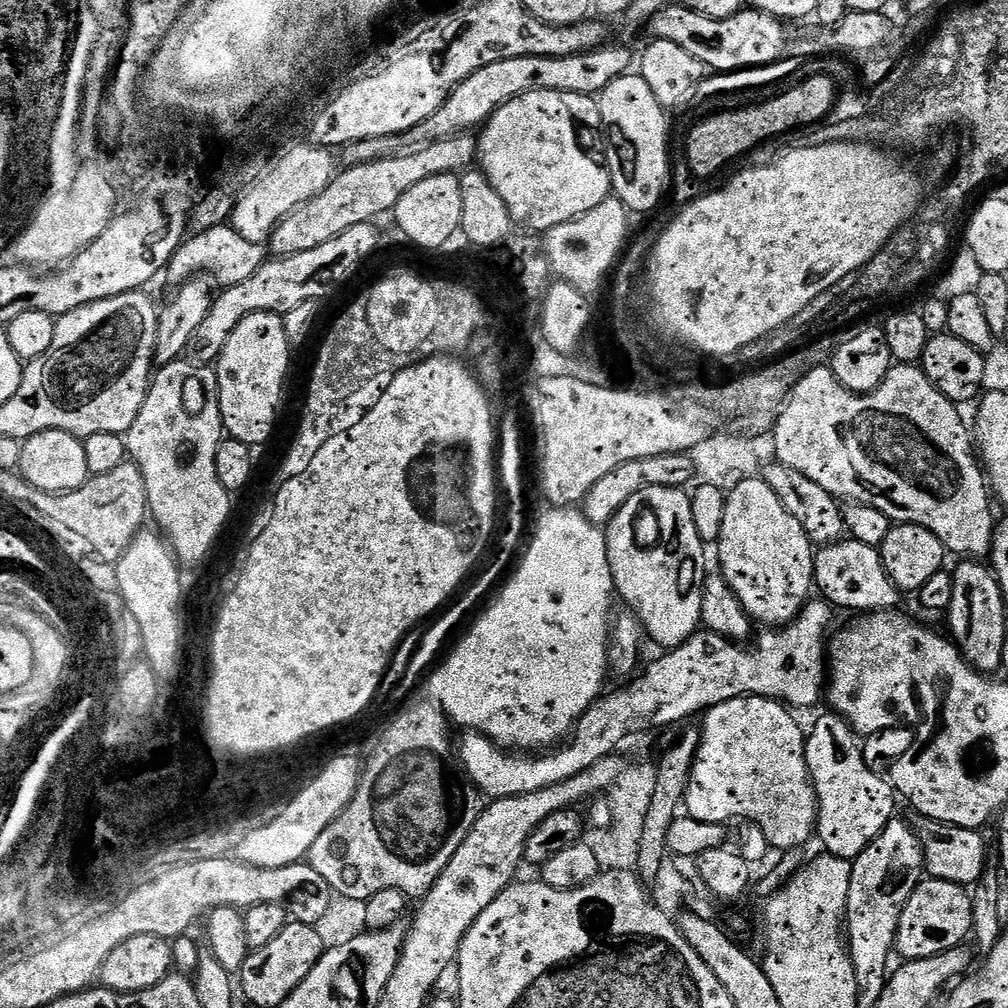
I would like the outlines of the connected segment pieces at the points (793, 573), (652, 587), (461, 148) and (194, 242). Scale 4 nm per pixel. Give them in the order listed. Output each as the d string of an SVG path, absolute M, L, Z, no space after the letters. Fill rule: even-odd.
M745 478L727 493L718 547L720 547L721 568L719 571L753 621L760 623L761 620L764 626L783 626L792 623L800 615L800 611L814 592L817 549L802 526L802 522L798 522L798 518L790 514L790 510L778 498L776 491L769 486L767 479Z
M643 488L638 494L634 494L626 502L626 506L622 506L622 510L618 510L614 514L614 518L609 520L606 525L606 535L608 538L608 557L610 558L610 566L612 567L612 580L616 584L616 592L629 604L631 611L640 622L641 629L656 644L661 644L661 649L677 648L679 644L685 644L690 637L695 636L702 624L702 598L704 597L704 581L706 579L706 571L704 572L704 548L706 542L698 534L698 526L694 522L694 510L692 509L692 497L687 491L679 488Z
M461 134L436 140L425 145L422 150L405 156L386 157L345 167L345 172L340 170L335 173L324 192L310 198L284 217L272 232L270 248L272 246L276 256L293 256L302 254L302 250L314 250L314 246L322 246L322 242L330 242L330 238L346 234L350 226L371 224L377 219L375 216L383 212L391 213L398 198L402 198L410 186L418 186L418 182L438 174L463 173L471 165L468 163L475 161L477 156L477 137Z
M227 223L220 224L205 232L189 235L177 252L173 254L170 265L173 285L179 286L185 280L191 280L201 274L211 274L217 281L220 279L221 285L224 286L241 284L263 266L266 259L264 250L266 252L264 244L247 241L242 234L236 232L236 229Z

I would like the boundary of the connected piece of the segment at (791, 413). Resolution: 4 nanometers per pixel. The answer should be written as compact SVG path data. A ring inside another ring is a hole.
M900 362L888 371L888 376L872 392L863 394L852 392L832 373L831 367L821 366L810 370L798 382L798 386L793 390L787 404L780 411L780 417L776 427L772 429L770 435L776 443L776 460L788 468L794 468L806 474L808 478L814 478L818 486L822 486L831 496L845 498L849 496L852 502L870 508L878 508L887 514L889 520L902 524L917 524L926 530L930 530L944 543L945 549L952 552L956 558L984 558L992 551L992 537L994 535L994 520L992 524L992 500L990 495L990 484L986 479L985 469L978 459L977 449L974 447L974 432L964 421L962 413L956 409L956 404L923 372L916 368L915 363Z

